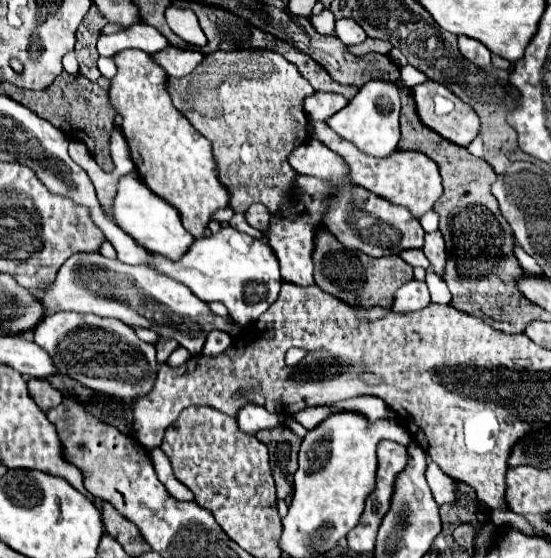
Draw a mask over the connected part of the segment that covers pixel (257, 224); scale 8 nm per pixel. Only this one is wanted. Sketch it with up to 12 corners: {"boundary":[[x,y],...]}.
{"boundary":[[252,204],[245,216],[263,234],[271,213],[263,204]]}

